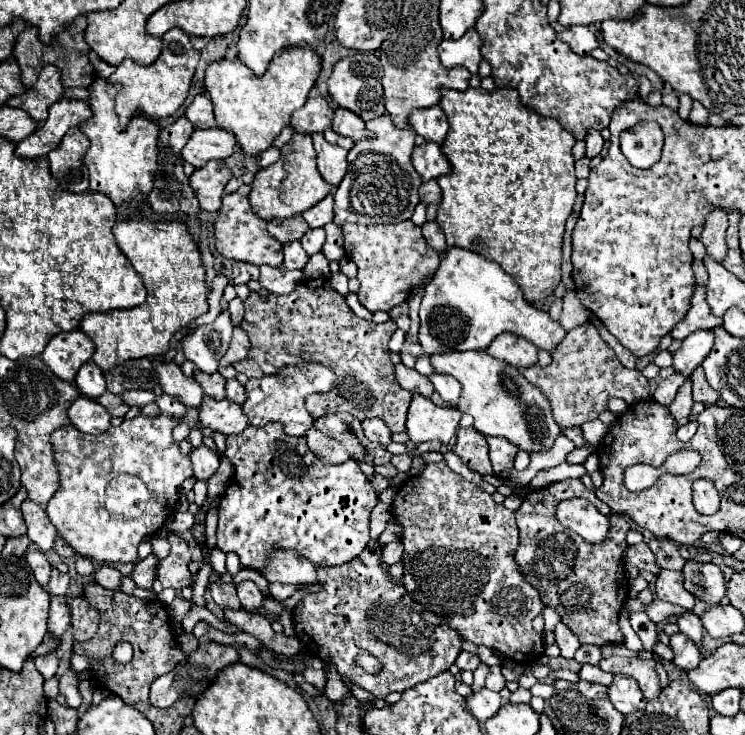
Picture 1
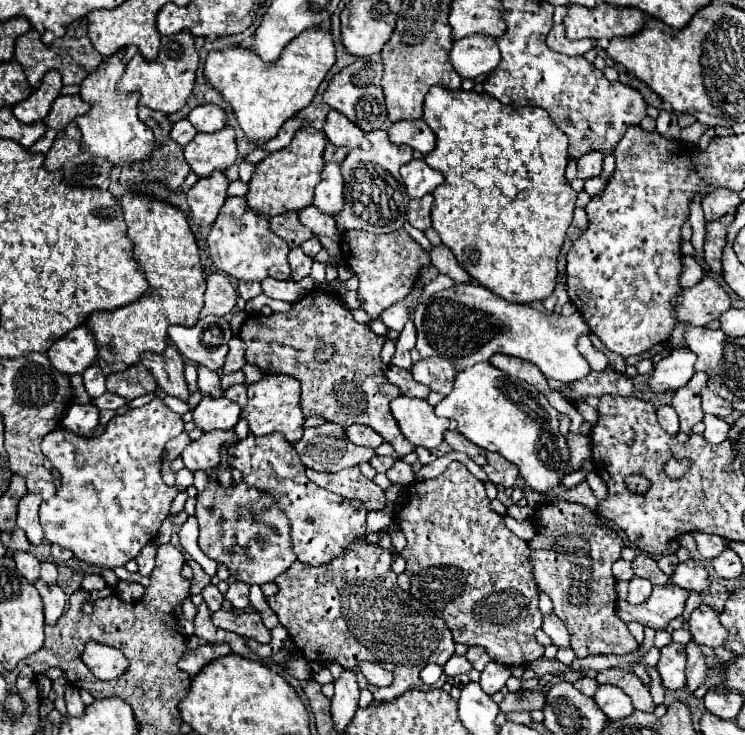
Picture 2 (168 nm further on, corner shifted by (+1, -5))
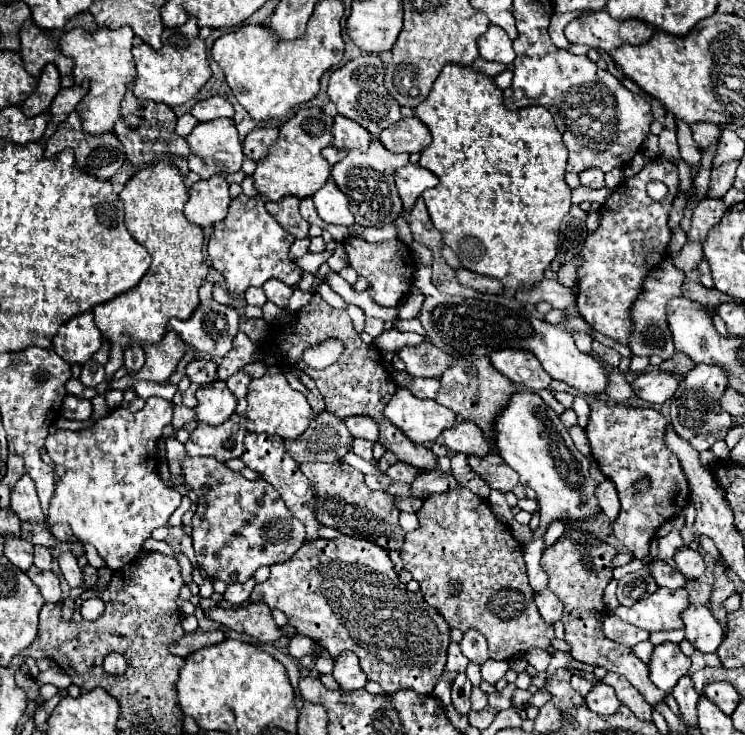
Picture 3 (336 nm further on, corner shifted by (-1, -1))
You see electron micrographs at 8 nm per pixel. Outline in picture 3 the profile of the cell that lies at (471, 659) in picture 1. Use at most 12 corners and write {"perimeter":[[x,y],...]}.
{"perimeter":[[451,643],[445,669],[451,673],[467,669],[469,659],[459,645]]}

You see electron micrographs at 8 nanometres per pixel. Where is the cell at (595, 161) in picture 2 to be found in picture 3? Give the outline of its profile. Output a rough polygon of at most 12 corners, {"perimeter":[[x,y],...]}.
{"perimeter":[[585,169],[579,173],[583,185],[601,189],[605,173],[601,169]]}

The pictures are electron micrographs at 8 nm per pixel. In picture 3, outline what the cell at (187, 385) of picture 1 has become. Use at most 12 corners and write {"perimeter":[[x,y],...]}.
{"perimeter":[[173,331],[145,345],[135,379],[169,381],[185,355]]}

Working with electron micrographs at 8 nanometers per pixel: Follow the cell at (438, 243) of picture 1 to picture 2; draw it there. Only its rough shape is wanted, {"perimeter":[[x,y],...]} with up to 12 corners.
{"perimeter":[[445,245],[433,247],[431,263],[457,283],[473,277],[459,267]]}

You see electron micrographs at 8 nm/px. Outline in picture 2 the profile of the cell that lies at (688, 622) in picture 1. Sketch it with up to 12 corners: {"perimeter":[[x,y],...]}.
{"perimeter":[[687,645],[685,687],[693,693],[707,671],[697,645]]}

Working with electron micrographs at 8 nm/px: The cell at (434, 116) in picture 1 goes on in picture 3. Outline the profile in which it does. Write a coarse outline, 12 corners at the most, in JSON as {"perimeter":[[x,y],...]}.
{"perimeter":[[415,115],[383,129],[393,153],[419,153],[431,133]]}

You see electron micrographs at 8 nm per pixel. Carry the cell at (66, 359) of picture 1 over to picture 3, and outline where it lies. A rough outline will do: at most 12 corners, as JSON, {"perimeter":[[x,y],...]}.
{"perimeter":[[93,313],[63,323],[53,339],[55,353],[83,365],[103,337]]}

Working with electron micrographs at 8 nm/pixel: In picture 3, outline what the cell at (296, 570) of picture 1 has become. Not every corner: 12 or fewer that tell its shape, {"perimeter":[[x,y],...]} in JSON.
{"perimeter":[[185,457],[197,561],[225,583],[283,563],[303,523],[263,479]]}

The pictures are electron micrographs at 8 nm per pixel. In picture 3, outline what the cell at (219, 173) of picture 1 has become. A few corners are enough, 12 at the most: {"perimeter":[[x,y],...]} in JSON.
{"perimeter":[[223,175],[189,187],[185,217],[199,227],[225,219],[231,201]]}

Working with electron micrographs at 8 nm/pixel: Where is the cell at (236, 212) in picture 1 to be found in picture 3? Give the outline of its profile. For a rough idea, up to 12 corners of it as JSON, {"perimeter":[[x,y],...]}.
{"perimeter":[[261,195],[231,199],[207,253],[229,291],[293,287],[295,239]]}

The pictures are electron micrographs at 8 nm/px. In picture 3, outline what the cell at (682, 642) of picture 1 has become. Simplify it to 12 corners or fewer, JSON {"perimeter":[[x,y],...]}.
{"perimeter":[[661,643],[649,661],[649,677],[671,693],[689,671],[677,643]]}

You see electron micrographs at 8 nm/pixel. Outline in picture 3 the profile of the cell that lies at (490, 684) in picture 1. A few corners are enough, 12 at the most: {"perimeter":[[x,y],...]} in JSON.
{"perimeter":[[487,659],[481,675],[495,685],[509,669],[507,661]]}

